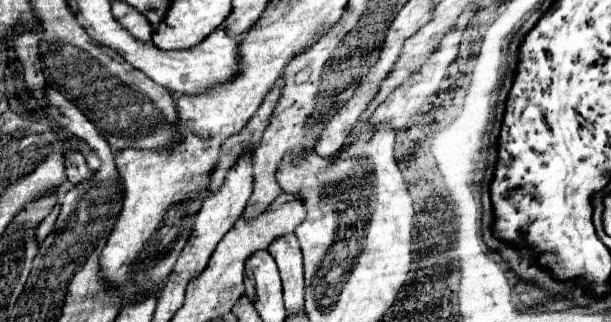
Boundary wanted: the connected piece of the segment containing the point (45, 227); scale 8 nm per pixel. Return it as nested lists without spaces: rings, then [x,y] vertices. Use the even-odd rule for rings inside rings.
[[[59,204],[53,208],[53,212],[39,224],[39,228],[37,228],[37,238],[39,240],[43,240],[49,232],[51,232],[51,228],[53,228],[53,224],[55,224],[55,220],[57,220],[57,214],[59,214]]]

